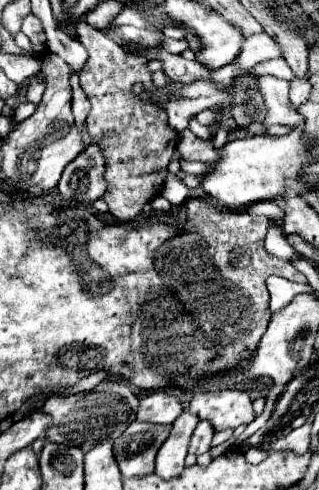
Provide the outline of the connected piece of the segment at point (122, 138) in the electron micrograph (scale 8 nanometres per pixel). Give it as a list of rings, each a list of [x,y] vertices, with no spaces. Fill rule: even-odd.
[[[81,21],[81,23],[75,25],[75,37],[89,51],[89,61],[81,69],[79,77],[81,77],[81,87],[83,87],[87,99],[91,103],[91,113],[87,117],[87,131],[95,139],[99,139],[97,145],[101,147],[101,151],[105,151],[105,181],[107,183],[107,189],[103,201],[109,205],[111,215],[115,215],[119,221],[131,221],[131,219],[135,219],[141,213],[141,207],[145,203],[153,201],[155,196],[160,194],[163,181],[167,177],[169,153],[173,153],[174,145],[178,141],[178,133],[169,127],[167,115],[161,109],[161,105],[159,103],[153,103],[153,101],[145,101],[143,103],[143,101],[135,99],[133,93],[131,93],[131,85],[141,83],[149,91],[165,91],[167,87],[159,89],[159,87],[155,87],[151,83],[151,73],[147,69],[145,57],[123,51],[107,33],[97,31],[97,29],[91,29],[85,21]]]

